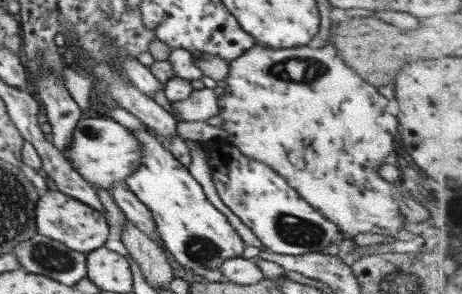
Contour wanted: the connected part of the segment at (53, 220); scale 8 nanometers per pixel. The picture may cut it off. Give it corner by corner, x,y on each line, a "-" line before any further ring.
47,189
40,194
35,210
35,223
38,235
44,235
52,240
61,242
72,250
89,253
104,246
111,237
107,218
100,211
90,207
88,203
60,191

